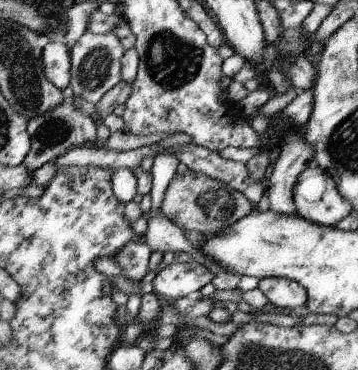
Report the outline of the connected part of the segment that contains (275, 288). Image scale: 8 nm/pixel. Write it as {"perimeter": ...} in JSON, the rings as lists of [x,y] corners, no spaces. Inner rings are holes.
{"perimeter":[[[260,279],[258,281],[258,287],[264,297],[268,299],[270,305],[274,307],[280,307],[280,309],[300,309],[304,303],[306,303],[306,291],[300,283],[292,281],[292,279]]]}

